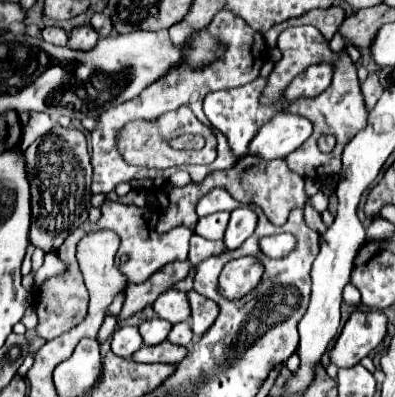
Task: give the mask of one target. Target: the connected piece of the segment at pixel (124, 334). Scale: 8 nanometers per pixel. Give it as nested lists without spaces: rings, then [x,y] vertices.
[[[120,327],[112,335],[112,353],[128,359],[142,347],[142,337],[138,327]]]

